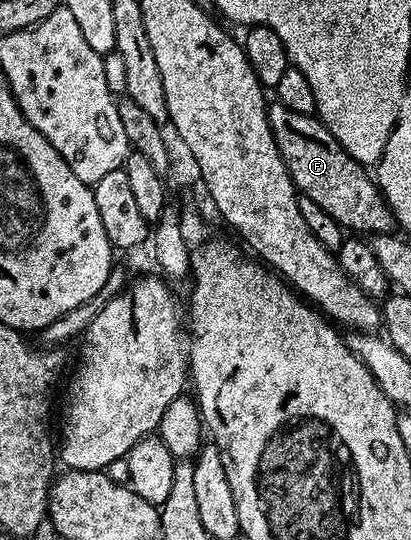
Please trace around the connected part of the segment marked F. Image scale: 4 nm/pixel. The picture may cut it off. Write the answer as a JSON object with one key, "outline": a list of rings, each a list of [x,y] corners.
{"outline":[[[277,103],[271,104],[268,112],[276,147],[284,159],[284,167],[288,167],[288,175],[295,189],[301,196],[314,200],[319,207],[324,207],[324,211],[328,211],[328,215],[332,215],[332,219],[336,219],[343,230],[353,231],[358,235],[395,232],[394,212],[378,189],[371,170],[352,155],[348,155],[348,151],[344,151],[332,131],[328,131],[328,127],[317,116],[288,111],[288,107]]]}

